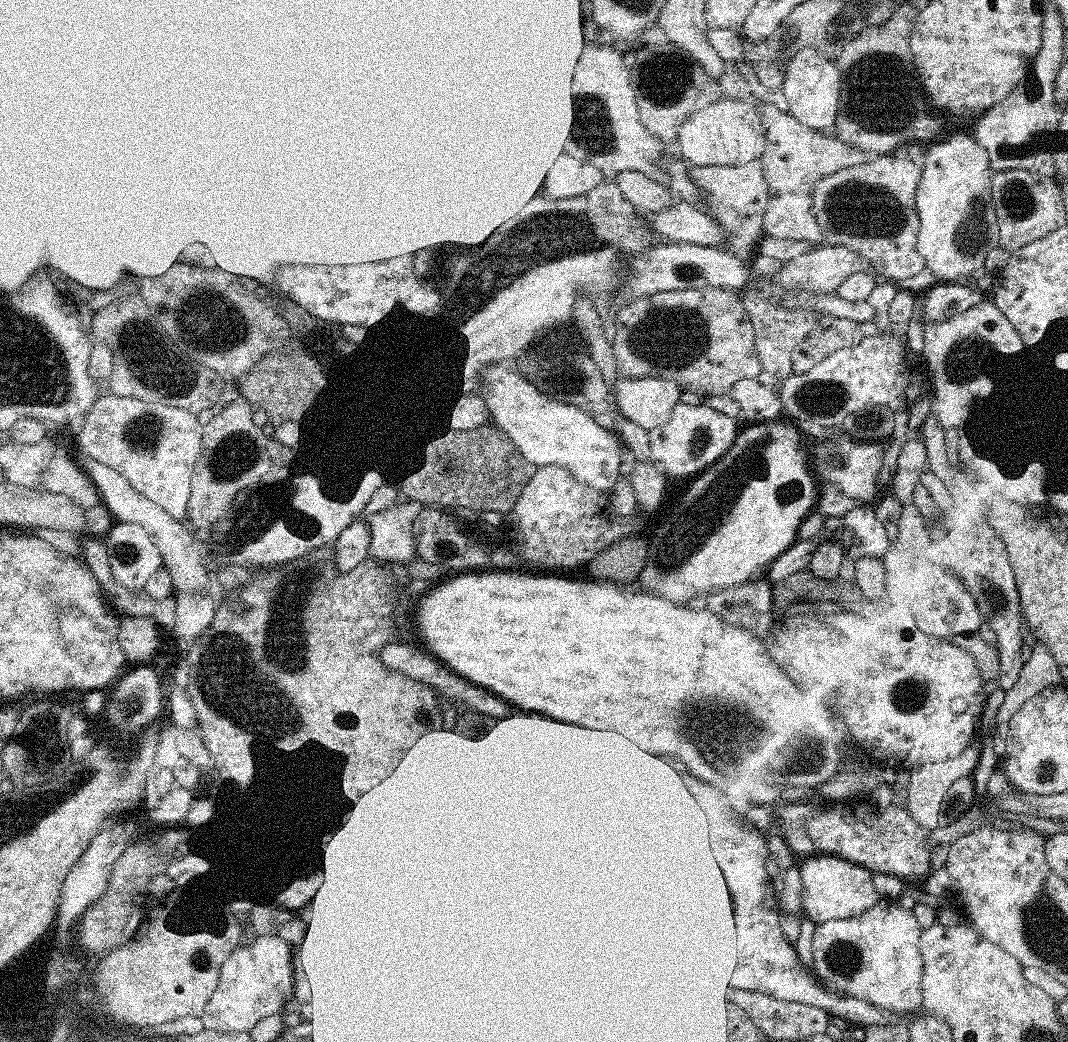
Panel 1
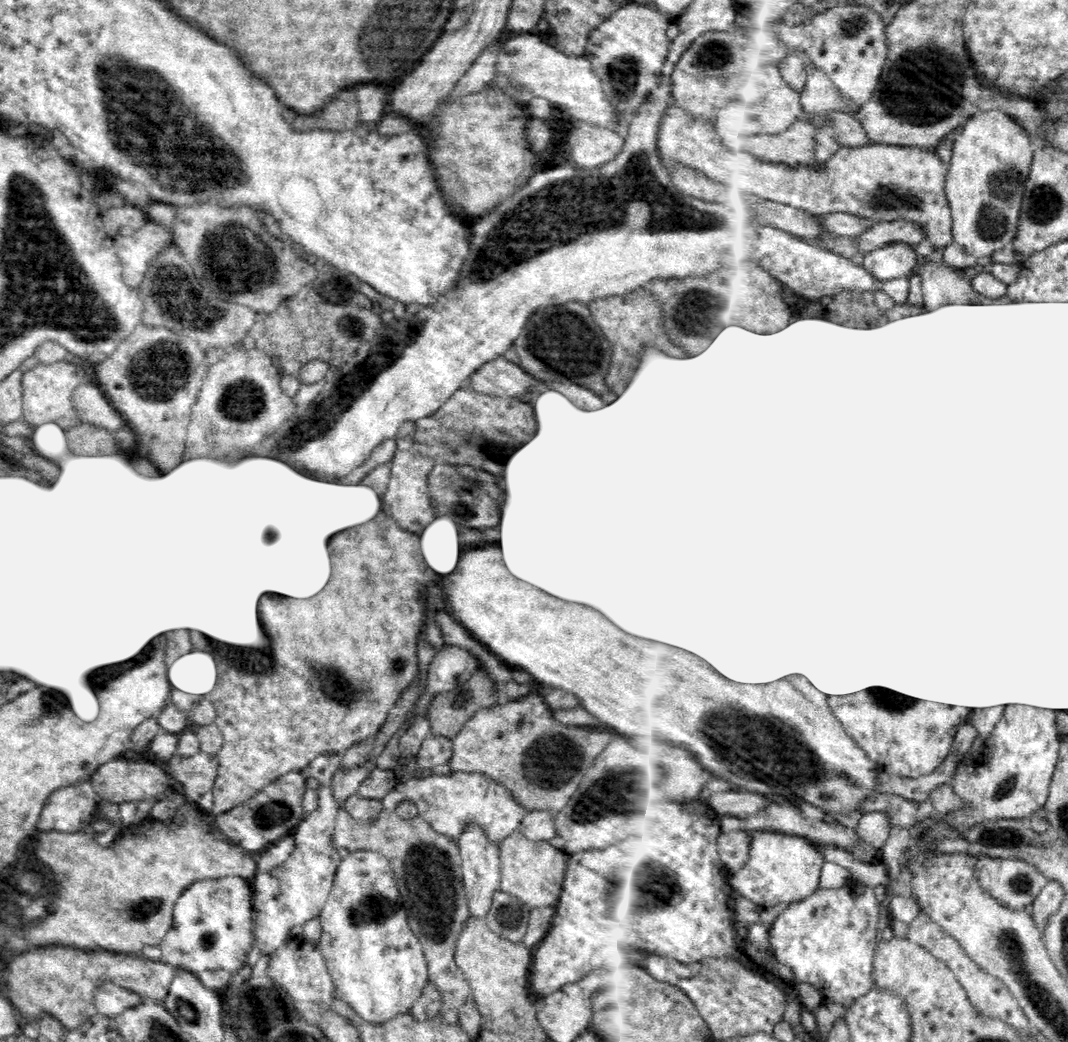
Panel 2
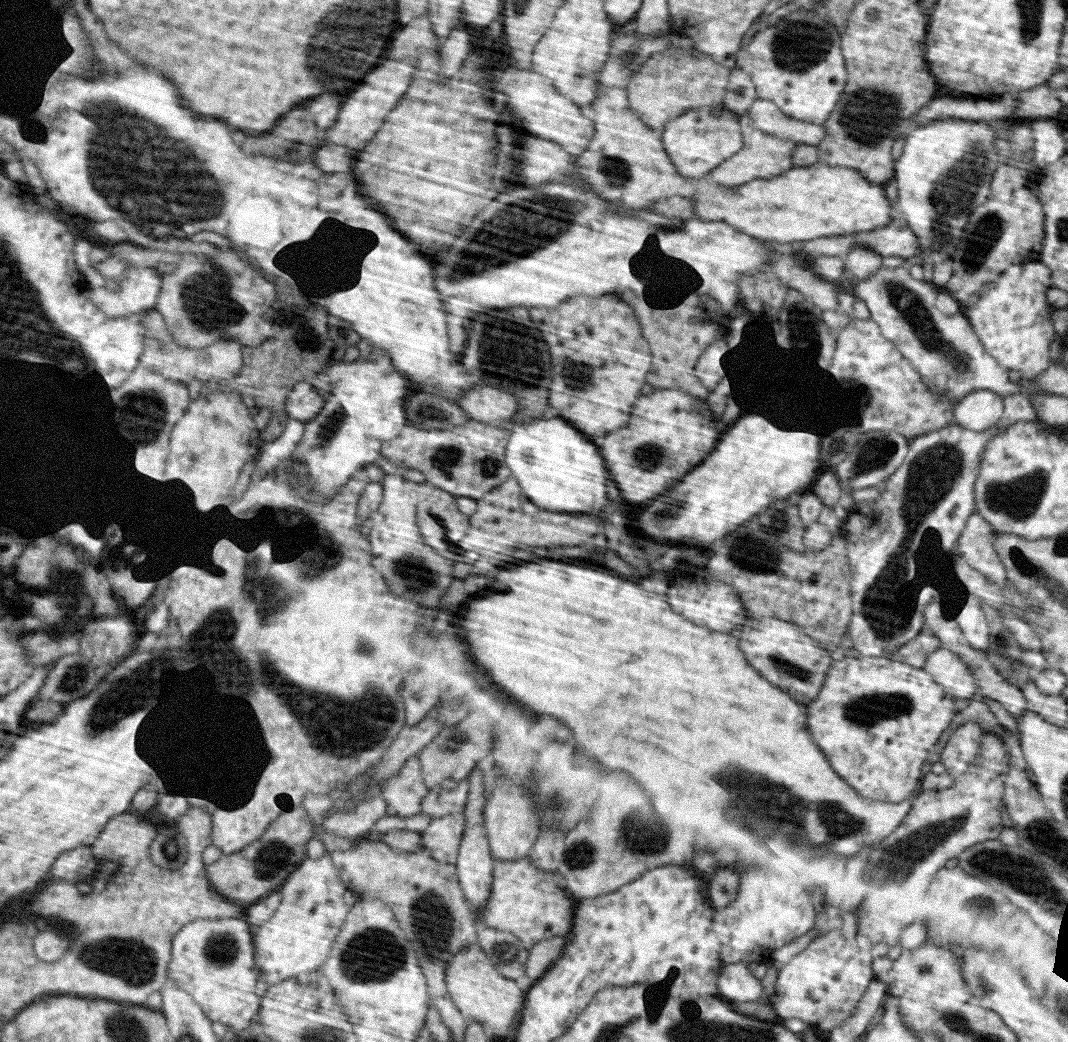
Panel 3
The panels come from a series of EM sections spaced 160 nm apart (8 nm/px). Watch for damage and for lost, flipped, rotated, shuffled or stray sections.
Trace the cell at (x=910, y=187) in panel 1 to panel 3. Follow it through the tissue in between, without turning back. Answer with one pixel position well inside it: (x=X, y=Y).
(x=627, y=162)

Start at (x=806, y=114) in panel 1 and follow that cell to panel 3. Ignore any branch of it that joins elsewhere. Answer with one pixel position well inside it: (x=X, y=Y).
(x=799, y=64)

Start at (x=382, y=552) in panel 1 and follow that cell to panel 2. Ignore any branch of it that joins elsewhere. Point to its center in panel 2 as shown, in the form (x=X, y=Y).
(x=406, y=494)

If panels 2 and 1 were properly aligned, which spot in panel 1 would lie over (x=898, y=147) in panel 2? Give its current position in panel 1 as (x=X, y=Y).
(x=859, y=162)

